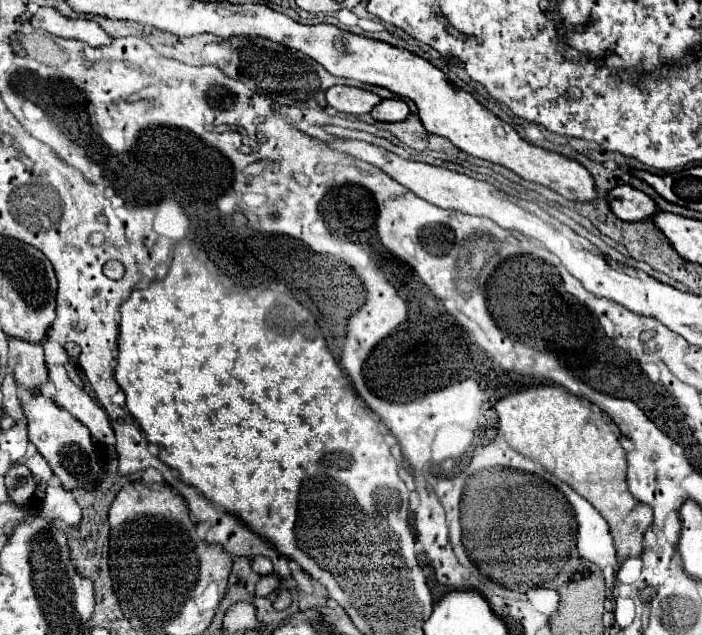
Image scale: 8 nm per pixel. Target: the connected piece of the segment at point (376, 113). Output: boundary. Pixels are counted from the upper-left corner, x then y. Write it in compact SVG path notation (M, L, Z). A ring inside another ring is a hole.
M382 99L370 111L370 115L376 121L402 121L408 115L408 105L404 103L404 99Z

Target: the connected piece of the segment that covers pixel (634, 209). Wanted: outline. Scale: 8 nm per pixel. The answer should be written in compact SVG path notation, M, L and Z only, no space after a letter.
M618 185L608 193L608 205L612 213L622 221L642 221L650 219L658 209L656 203L642 191L630 185Z

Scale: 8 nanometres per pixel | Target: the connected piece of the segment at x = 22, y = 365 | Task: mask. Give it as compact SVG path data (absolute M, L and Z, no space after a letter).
M10 339L8 367L14 379L22 385L26 393L40 391L42 383L48 379L48 369L44 363L44 349L40 343L22 343L20 339Z

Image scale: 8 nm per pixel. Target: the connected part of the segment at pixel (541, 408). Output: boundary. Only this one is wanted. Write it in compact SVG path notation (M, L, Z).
M558 385L514 393L498 401L496 411L500 419L498 429L514 451L542 463L546 471L566 481L608 521L618 549L618 563L624 563L628 557L640 557L644 531L652 525L652 507L640 503L628 491L626 451L602 413L594 411L588 399L576 397Z

